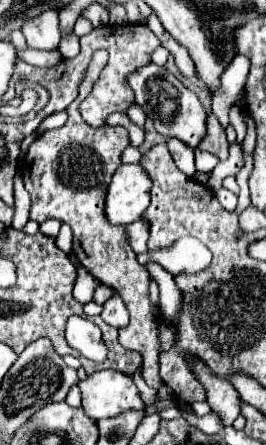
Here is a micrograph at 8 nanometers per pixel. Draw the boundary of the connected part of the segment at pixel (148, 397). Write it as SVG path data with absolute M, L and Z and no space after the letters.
M141 366L136 370L136 372L132 375L134 378L134 382L137 388L140 391L141 397L145 404L154 405L158 401L157 390L153 388L149 388L143 378L140 375Z

